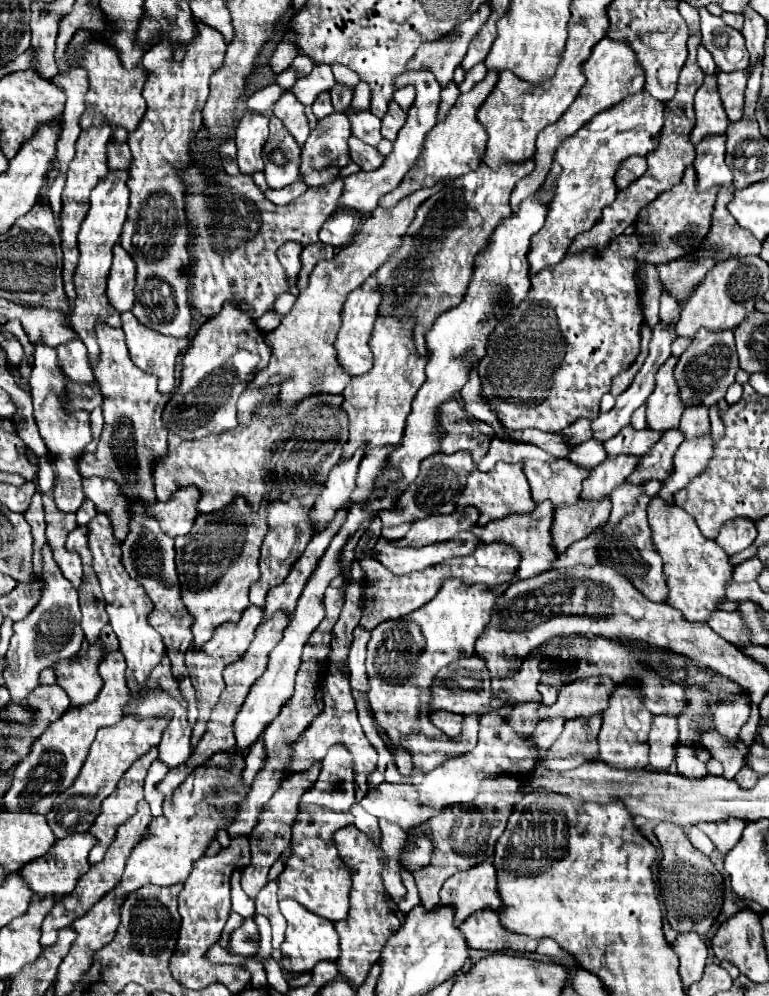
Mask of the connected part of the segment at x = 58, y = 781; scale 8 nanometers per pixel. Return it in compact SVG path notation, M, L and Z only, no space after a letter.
M111 652L99 664L99 676L103 680L103 688L99 696L85 706L69 708L65 716L49 724L49 728L39 736L39 740L31 746L29 754L15 766L13 784L3 798L5 812L35 812L47 814L55 802L55 798L67 790L77 778L91 742L101 726L111 726L121 720L121 712L125 712L125 704L129 704L129 688L125 684L125 660L119 652Z

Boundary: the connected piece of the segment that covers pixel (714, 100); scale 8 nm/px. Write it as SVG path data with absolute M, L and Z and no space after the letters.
M705 76L705 82L695 94L695 114L697 124L691 130L689 142L699 144L703 138L711 134L723 134L727 130L727 116L717 92L717 80L715 76Z

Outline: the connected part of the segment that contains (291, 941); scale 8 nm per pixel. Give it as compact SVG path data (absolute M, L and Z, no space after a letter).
M281 900L279 902L281 914L287 920L287 932L285 932L285 942L281 944L283 952L283 968L293 974L305 974L315 968L317 962L321 960L337 960L339 958L339 936L335 932L333 922L309 912L295 900Z

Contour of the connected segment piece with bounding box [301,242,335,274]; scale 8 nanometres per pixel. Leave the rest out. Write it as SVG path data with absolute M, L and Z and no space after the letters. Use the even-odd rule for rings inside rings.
M317 242L317 244L311 244L307 248L303 248L301 252L301 274L309 274L313 270L313 264L317 264L317 260L329 260L331 256L335 254L335 248L331 244L323 244L323 242Z

